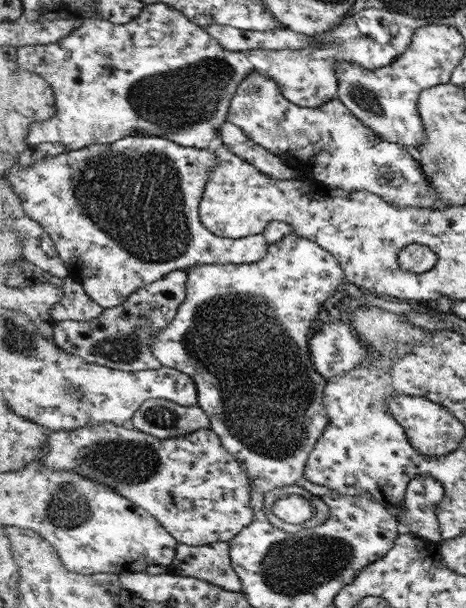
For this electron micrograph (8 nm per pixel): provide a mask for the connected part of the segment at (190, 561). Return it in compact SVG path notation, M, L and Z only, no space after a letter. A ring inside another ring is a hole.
M226 541L204 546L180 543L178 557L167 570L176 576L206 580L230 592L240 592L242 589L240 575L231 557L231 544Z

